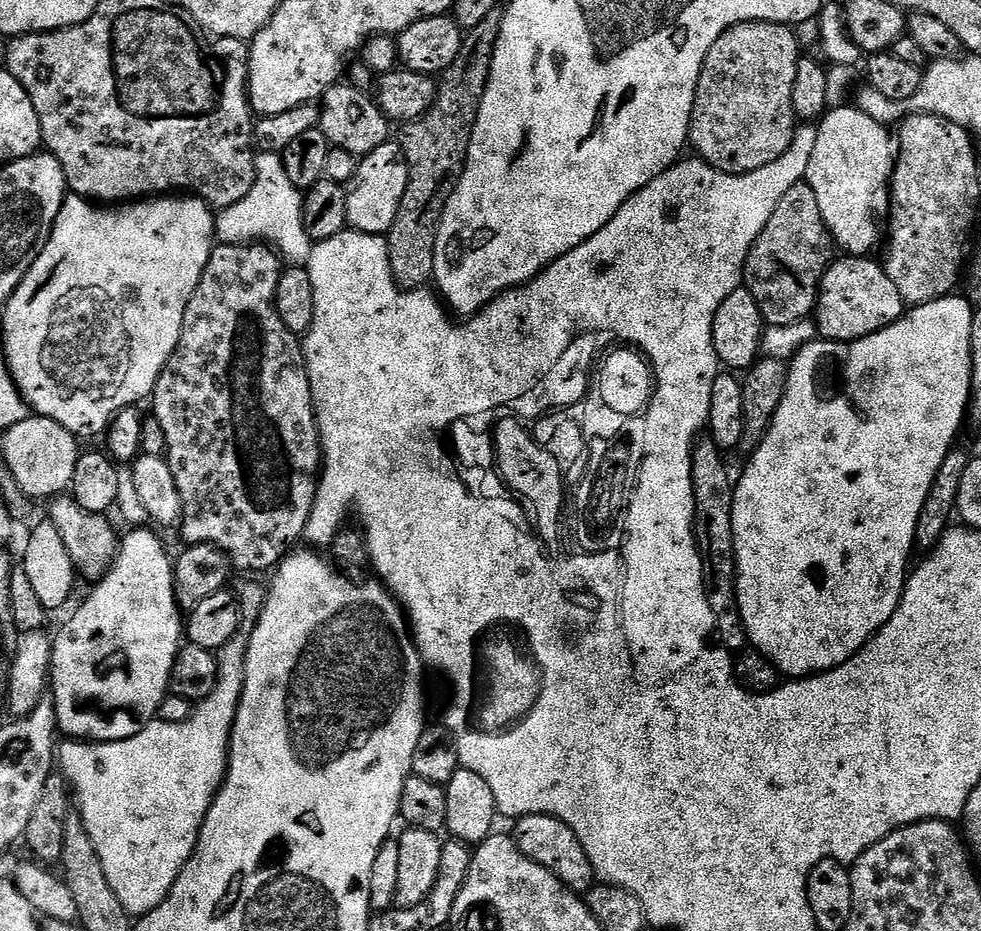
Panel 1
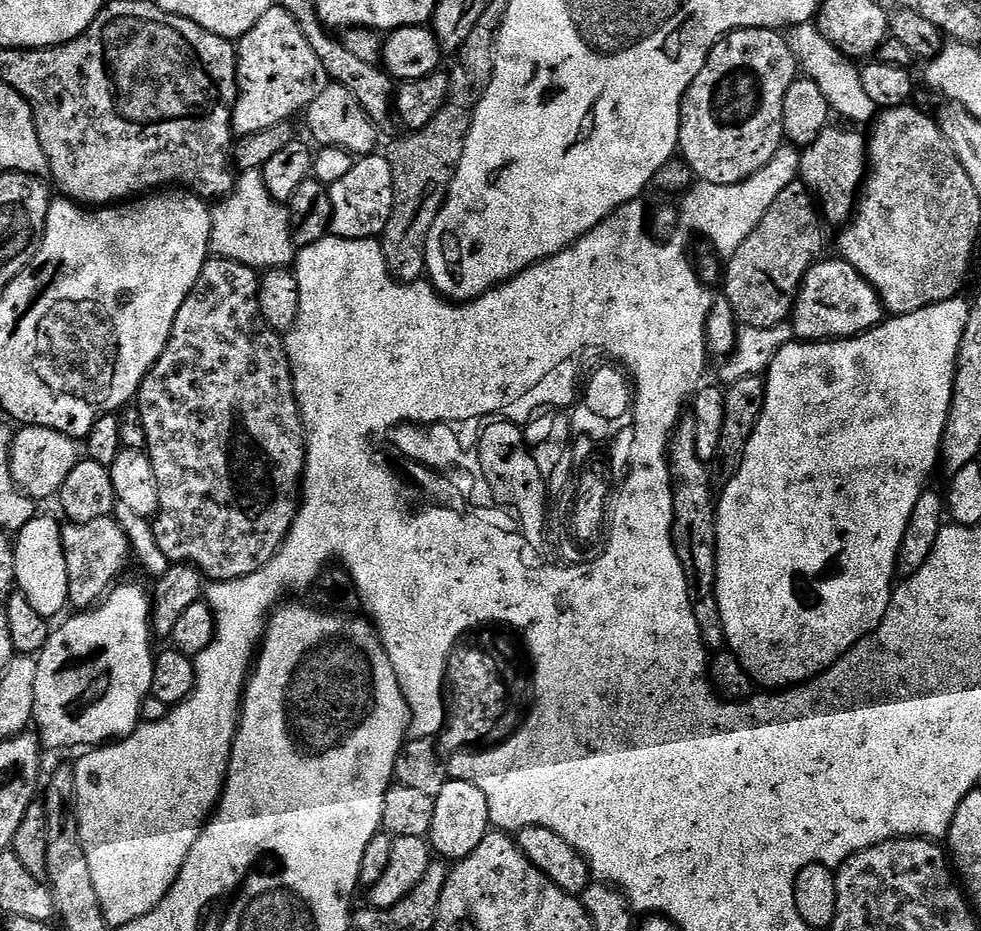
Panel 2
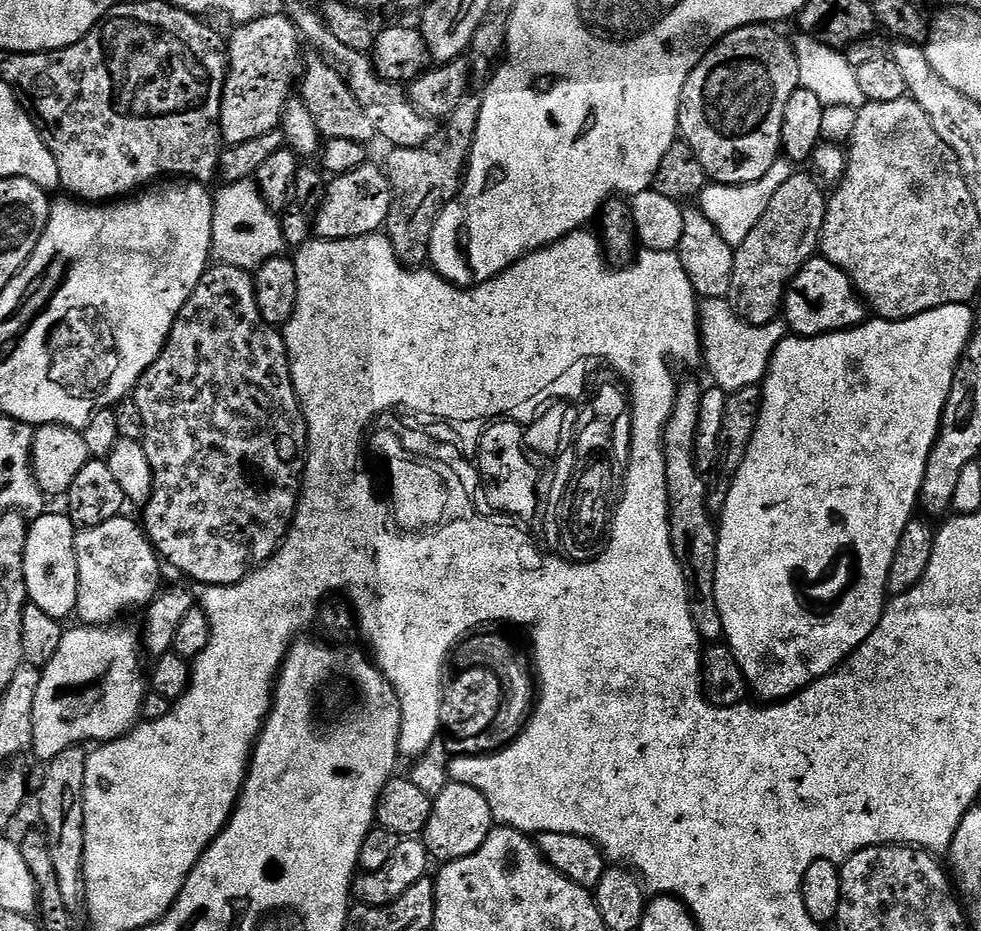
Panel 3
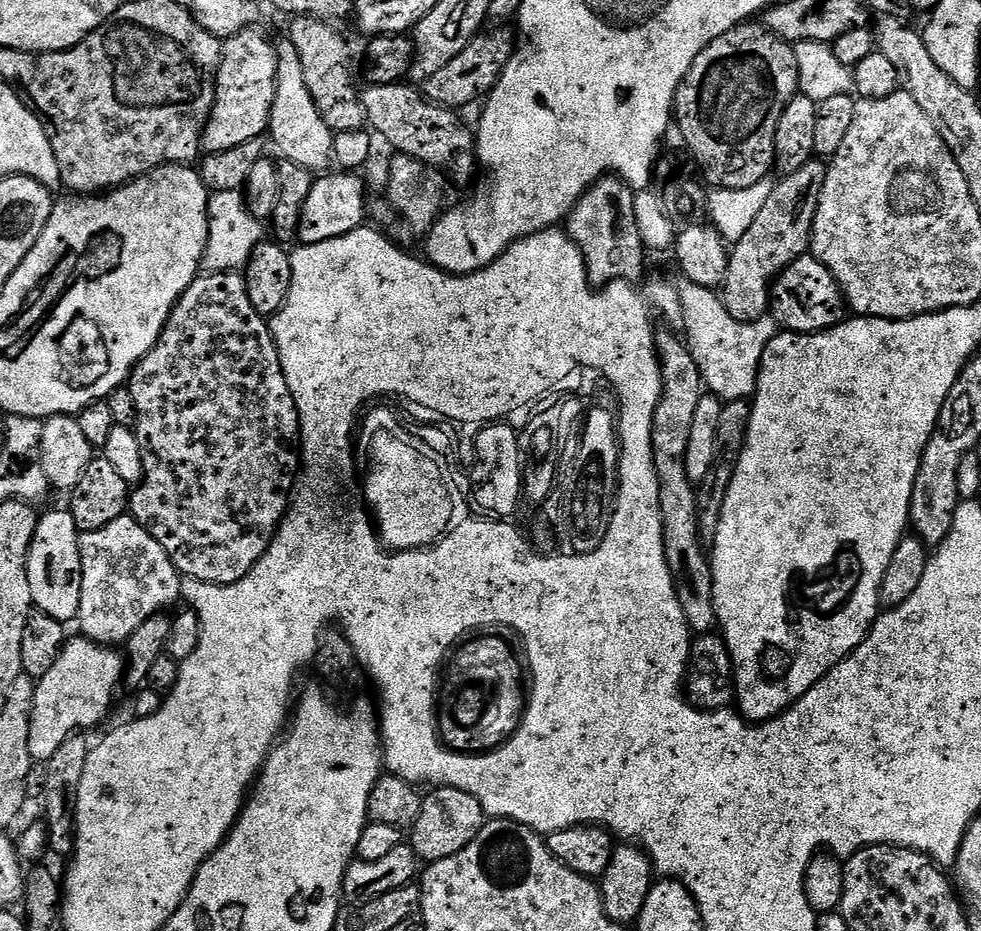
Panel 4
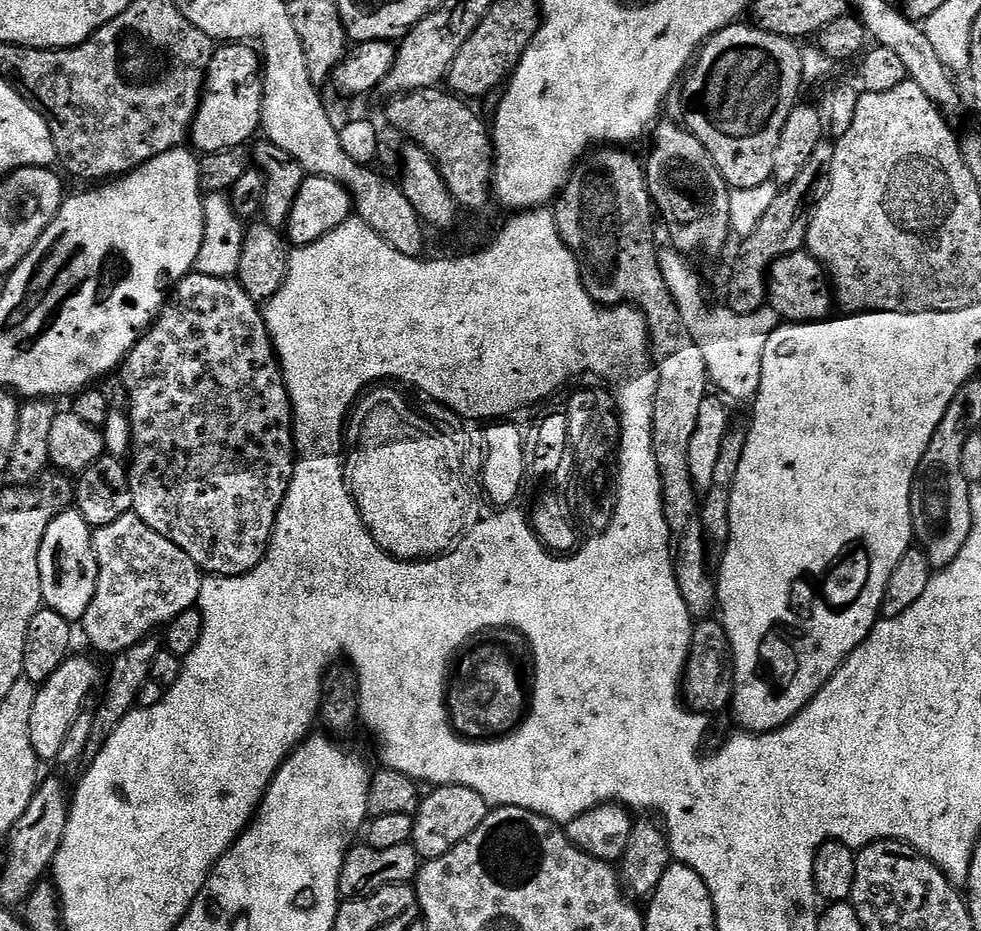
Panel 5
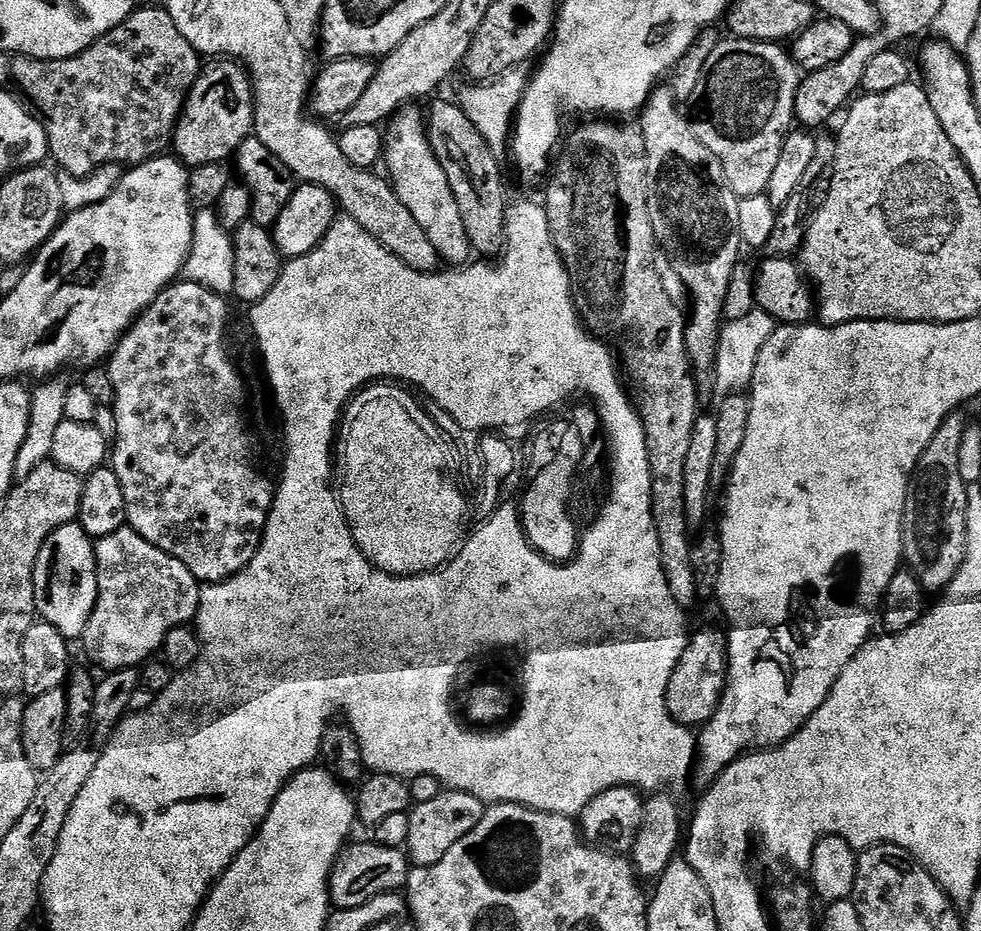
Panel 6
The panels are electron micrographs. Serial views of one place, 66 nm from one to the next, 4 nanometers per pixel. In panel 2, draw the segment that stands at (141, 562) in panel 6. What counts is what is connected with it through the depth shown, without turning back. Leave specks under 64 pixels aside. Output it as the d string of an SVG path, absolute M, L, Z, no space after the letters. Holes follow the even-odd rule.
M109 515L89 524L75 524L63 529L64 550L69 566L69 601L73 605L76 603L77 609L91 609L113 587L112 579L122 575L128 564L129 539L113 520Z

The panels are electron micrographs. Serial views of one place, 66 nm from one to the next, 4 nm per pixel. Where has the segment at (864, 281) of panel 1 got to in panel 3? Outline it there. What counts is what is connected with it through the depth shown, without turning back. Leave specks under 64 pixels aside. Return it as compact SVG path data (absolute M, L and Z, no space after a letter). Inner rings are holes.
M823 258L808 260L784 292L782 316L797 336L824 336L827 332L844 332L865 323L866 305L860 293L838 266Z

